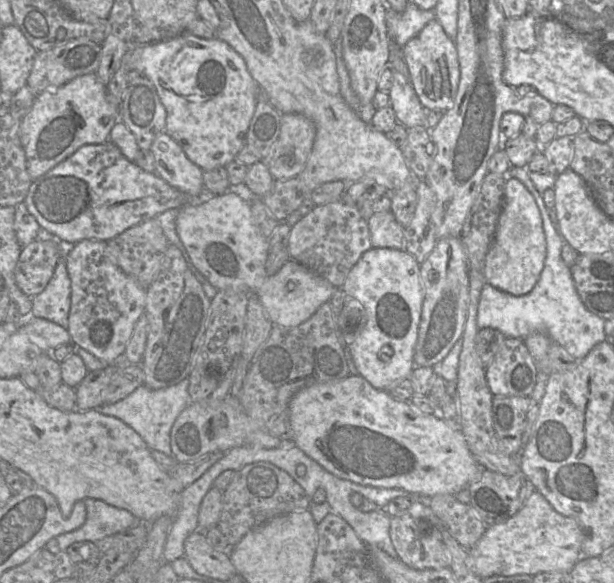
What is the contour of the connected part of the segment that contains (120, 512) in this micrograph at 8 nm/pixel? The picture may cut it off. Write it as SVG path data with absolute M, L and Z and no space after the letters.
M86 498L84 502L87 511L85 523L80 528L56 538L61 551L66 551L76 542L98 542L141 521L128 510L111 506L104 501Z

